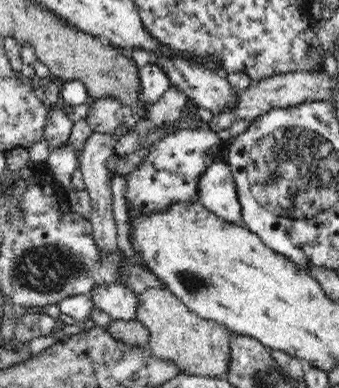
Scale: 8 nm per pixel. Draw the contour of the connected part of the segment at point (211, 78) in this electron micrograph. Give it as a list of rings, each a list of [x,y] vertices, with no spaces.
[[[123,49],[123,51],[133,58],[133,61],[137,64],[137,69],[143,68],[149,62],[156,62],[157,65],[160,65],[161,69],[168,74],[172,86],[177,87],[179,91],[183,91],[185,97],[191,99],[195,107],[204,108],[213,114],[217,114],[229,110],[237,102],[237,93],[231,88],[226,76],[218,75],[218,72],[207,71],[205,66],[194,65],[181,59],[163,59],[162,56],[157,56],[157,54],[145,50]]]

